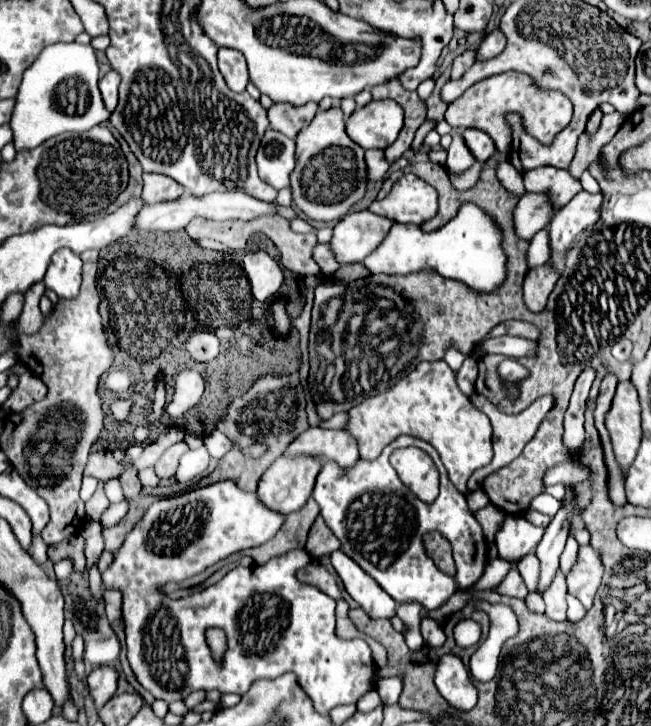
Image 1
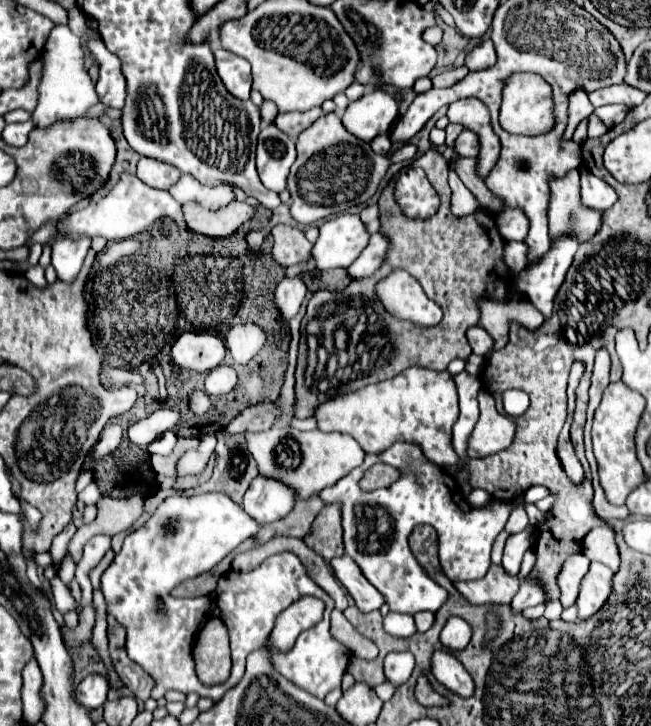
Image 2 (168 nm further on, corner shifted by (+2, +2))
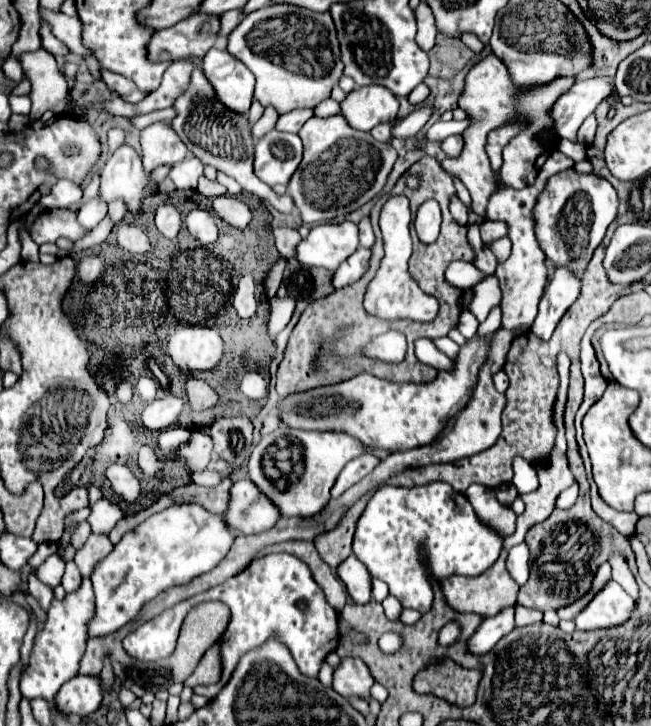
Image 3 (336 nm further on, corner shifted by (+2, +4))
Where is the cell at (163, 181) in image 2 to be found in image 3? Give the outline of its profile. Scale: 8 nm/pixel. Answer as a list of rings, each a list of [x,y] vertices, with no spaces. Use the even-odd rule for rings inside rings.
[[[157,122],[141,130],[141,150],[143,150],[143,168],[151,174],[159,166],[175,166],[185,160],[187,148],[169,132],[165,122]]]

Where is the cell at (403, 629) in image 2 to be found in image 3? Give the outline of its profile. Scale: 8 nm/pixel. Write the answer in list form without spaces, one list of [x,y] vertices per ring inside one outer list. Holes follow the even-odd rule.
[[[387,596],[383,600],[383,608],[385,608],[385,616],[391,620],[391,622],[399,622],[399,616],[401,616],[401,610],[403,606],[399,604],[399,600],[395,596]]]

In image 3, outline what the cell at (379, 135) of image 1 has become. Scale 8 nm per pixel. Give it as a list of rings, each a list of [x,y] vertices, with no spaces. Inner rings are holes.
[[[381,86],[355,88],[341,102],[341,112],[349,126],[361,132],[369,132],[377,124],[393,122],[397,118],[397,110],[397,96]]]

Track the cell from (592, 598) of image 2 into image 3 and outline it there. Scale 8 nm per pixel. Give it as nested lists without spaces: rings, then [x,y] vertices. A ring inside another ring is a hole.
[[[609,580],[593,600],[575,616],[577,630],[599,630],[625,622],[635,608],[635,600],[615,582]]]

